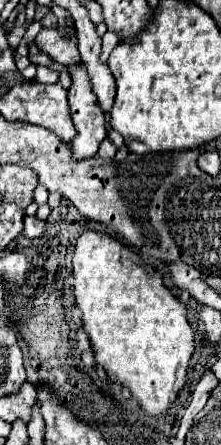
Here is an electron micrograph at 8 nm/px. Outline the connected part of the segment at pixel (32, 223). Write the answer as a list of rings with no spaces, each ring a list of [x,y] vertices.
[[[26,216],[24,218],[24,236],[36,238],[36,236],[40,236],[44,232],[44,226],[46,226],[46,222],[40,220],[38,216]]]

